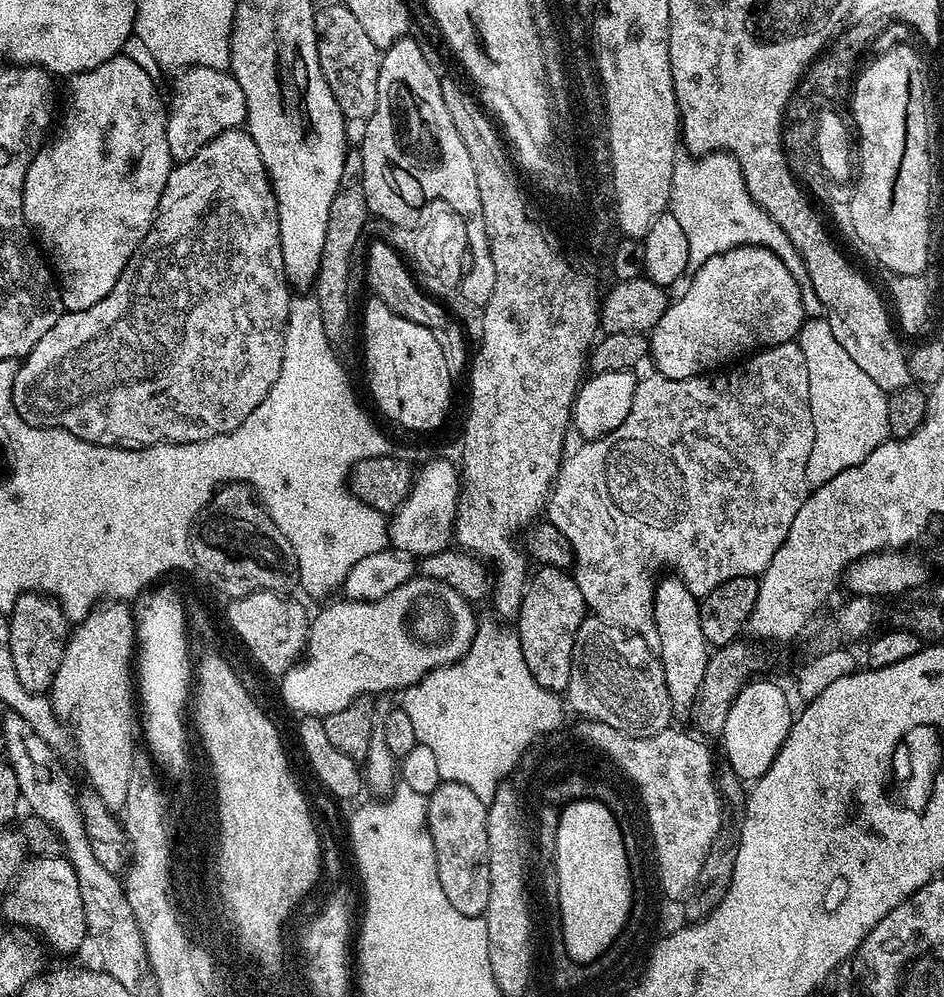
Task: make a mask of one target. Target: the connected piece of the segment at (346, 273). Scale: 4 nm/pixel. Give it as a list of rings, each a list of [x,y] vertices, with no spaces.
[[[352,150],[344,159],[344,177],[338,194],[334,194],[334,202],[330,202],[330,222],[326,222],[322,262],[314,281],[314,295],[320,307],[322,326],[326,330],[326,338],[334,346],[340,346],[347,338],[348,327],[352,324],[352,255],[356,252],[356,243],[359,242],[368,220],[370,221],[370,213],[360,174],[360,153]]]

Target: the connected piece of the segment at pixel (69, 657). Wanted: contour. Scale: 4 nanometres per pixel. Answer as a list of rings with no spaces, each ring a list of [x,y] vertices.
[[[104,602],[92,609],[91,614],[71,629],[64,644],[64,653],[58,666],[58,674],[52,679],[50,699],[56,719],[70,726],[74,748],[80,751],[84,772],[88,775],[91,791],[98,793],[102,802],[113,810],[123,809],[126,790],[130,787],[132,773],[132,702],[134,706],[134,649],[136,628],[132,621],[132,609],[124,602]]]

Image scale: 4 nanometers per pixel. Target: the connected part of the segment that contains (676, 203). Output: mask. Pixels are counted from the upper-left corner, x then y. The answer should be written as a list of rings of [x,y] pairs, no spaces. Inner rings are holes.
[[[710,152],[699,158],[677,159],[670,182],[668,211],[686,233],[688,272],[694,273],[710,258],[738,246],[756,244],[771,252],[789,251],[788,236],[756,205],[748,192],[738,162],[727,152]],[[787,250],[787,251],[786,251]]]

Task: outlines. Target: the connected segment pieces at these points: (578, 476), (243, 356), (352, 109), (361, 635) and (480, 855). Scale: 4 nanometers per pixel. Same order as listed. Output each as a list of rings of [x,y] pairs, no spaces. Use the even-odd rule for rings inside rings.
[[[799,343],[775,344],[773,348],[753,351],[744,362],[744,368],[728,372],[725,376],[691,376],[685,380],[666,378],[659,374],[651,374],[645,380],[643,377],[636,385],[634,402],[630,406],[630,414],[626,414],[626,422],[622,422],[622,426],[610,434],[581,443],[577,452],[569,451],[563,457],[556,483],[548,494],[546,519],[558,526],[558,530],[562,530],[564,537],[570,541],[576,585],[578,590],[582,590],[585,609],[591,615],[602,618],[602,622],[610,622],[610,626],[618,626],[633,632],[635,636],[641,636],[646,646],[654,650],[658,649],[658,630],[654,626],[652,613],[657,585],[656,571],[668,568],[664,570],[675,574],[690,590],[690,594],[697,598],[710,594],[710,590],[722,586],[722,582],[730,582],[730,578],[759,577],[766,566],[770,566],[770,558],[778,554],[778,546],[782,546],[786,534],[790,534],[794,517],[798,515],[798,510],[802,510],[802,502],[810,491],[806,462],[810,462],[810,450],[814,450],[814,418],[810,414],[806,357],[802,355]]]
[[[235,128],[218,134],[218,138],[202,146],[194,158],[173,167],[170,178],[166,178],[150,230],[136,247],[136,253],[128,261],[127,268],[122,270],[118,282],[114,282],[114,290],[110,290],[102,302],[94,302],[90,310],[64,312],[58,322],[54,322],[54,326],[38,338],[34,350],[23,357],[12,387],[12,407],[34,428],[61,428],[86,442],[111,448],[149,448],[151,444],[162,443],[193,444],[230,434],[238,430],[238,426],[242,426],[254,410],[258,410],[262,398],[270,394],[270,386],[274,386],[282,370],[284,330],[288,326],[290,307],[288,288],[290,281],[282,262],[278,202],[268,171],[264,169],[262,154],[258,154],[258,146],[254,146],[254,138],[246,130]]]
[[[342,2],[316,8],[316,49],[326,86],[349,121],[367,122],[378,106],[378,70],[382,50],[370,42],[354,14]]]
[[[418,574],[411,580],[390,590],[386,598],[377,600],[350,600],[340,598],[337,604],[324,608],[320,613],[313,615],[308,629],[308,643],[302,653],[302,662],[297,662],[284,673],[280,684],[280,696],[293,708],[304,716],[325,717],[350,706],[350,702],[367,697],[367,692],[392,692],[409,688],[412,684],[420,683],[422,670],[414,670],[414,656],[402,656],[410,654],[412,646],[398,646],[398,644],[410,644],[408,640],[378,640],[376,636],[404,636],[402,632],[402,616],[410,602],[422,602],[420,604],[420,632],[426,632],[430,636],[440,636],[440,632],[448,632],[444,626],[440,626],[440,618],[454,618],[454,620],[470,620],[470,616],[478,616],[477,609],[473,607],[467,598],[444,583],[440,588],[434,588],[434,582],[418,582]]]
[[[453,780],[441,782],[426,799],[428,833],[434,842],[438,882],[458,914],[483,916],[490,902],[490,854],[486,842],[488,806],[474,790]]]

